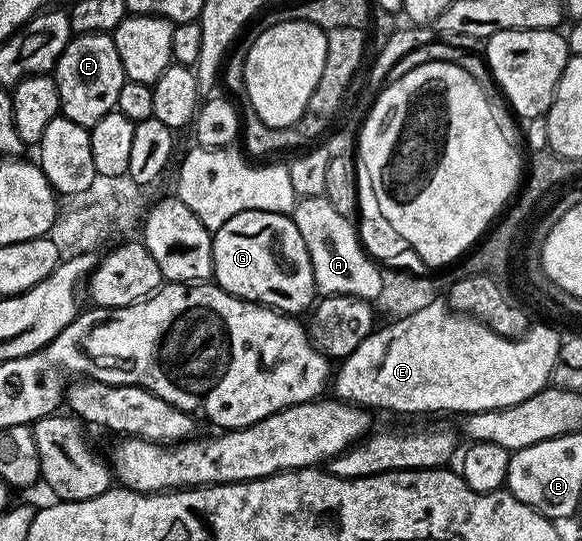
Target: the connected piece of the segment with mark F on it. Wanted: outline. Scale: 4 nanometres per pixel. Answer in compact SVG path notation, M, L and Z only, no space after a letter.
M80 33L72 36L71 42L61 51L53 70L53 76L59 92L59 112L73 123L92 126L106 113L112 112L117 103L117 94L124 83L121 55L117 55L114 36L110 33Z

